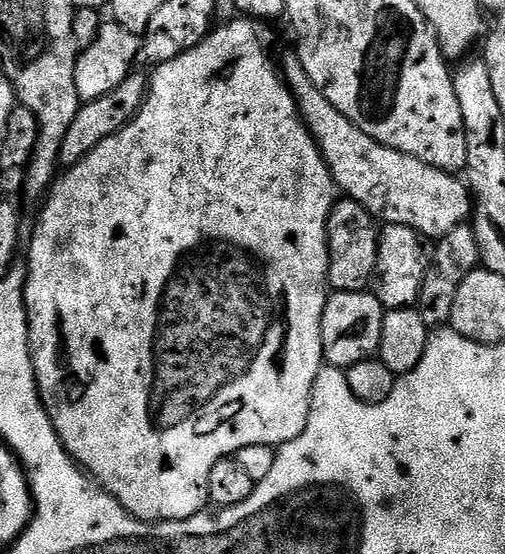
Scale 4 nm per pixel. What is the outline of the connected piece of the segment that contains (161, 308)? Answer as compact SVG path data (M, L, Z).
M245 21L249 23L225 23L210 31L202 43L195 49L185 51L179 57L167 61L162 67L156 68L149 79L149 89L137 116L122 131L107 137L87 157L79 160L75 166L68 168L53 183L51 194L44 200L45 208L37 219L37 228L33 231L33 240L29 243L29 267L25 276L25 312L29 314L29 356L33 359L33 372L37 378L37 392L41 395L41 404L53 422L53 428L65 446L65 452L73 458L77 466L84 469L109 495L115 496L119 505L128 515L135 516L145 523L174 523L180 519L190 519L192 515L202 514L209 503L207 493L207 477L211 477L211 469L220 459L236 456L239 449L247 445L267 445L278 448L282 443L295 441L305 432L307 417L313 400L315 377L321 372L325 354L323 353L323 337L321 322L323 309L327 305L331 288L329 285L329 242L327 241L327 221L335 202L335 184L327 169L325 159L313 140L313 135L305 126L301 112L297 110L297 100L286 85L282 72L273 64L269 51L265 48L265 38L269 35L270 24L265 21Z

